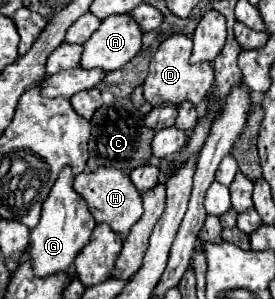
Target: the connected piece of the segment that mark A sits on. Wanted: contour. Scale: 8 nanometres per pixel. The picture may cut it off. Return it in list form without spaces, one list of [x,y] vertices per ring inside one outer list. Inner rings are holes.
[[[108,16],[90,40],[82,44],[80,68],[114,72],[130,62],[142,46],[142,30],[132,16]]]

